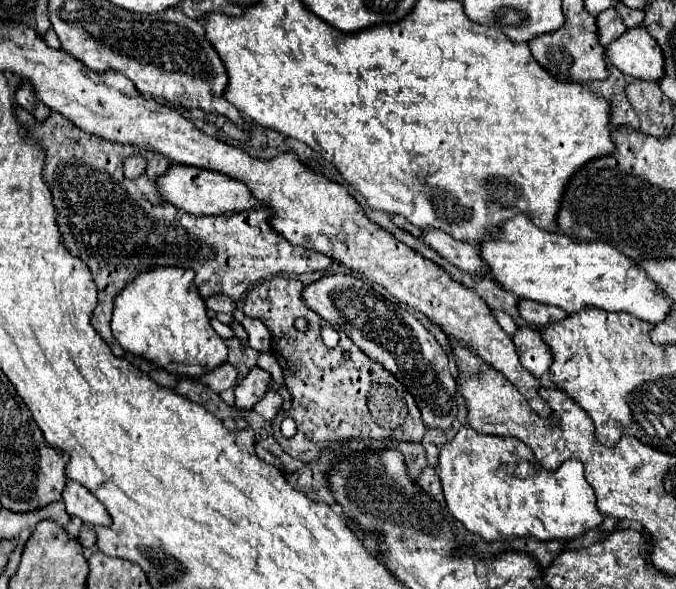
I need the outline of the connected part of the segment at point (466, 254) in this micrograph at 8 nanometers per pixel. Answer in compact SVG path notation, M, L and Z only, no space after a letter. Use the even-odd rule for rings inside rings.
M424 229L420 239L436 253L440 253L446 261L450 261L452 265L456 265L466 273L480 273L480 275L488 273L484 261L480 261L480 253L476 245L458 241L440 229Z

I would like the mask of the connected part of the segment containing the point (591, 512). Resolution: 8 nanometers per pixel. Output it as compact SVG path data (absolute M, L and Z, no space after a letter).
M462 427L442 447L438 459L438 475L442 481L448 513L464 523L468 531L480 535L486 541L508 541L512 537L534 537L538 541L574 539L604 521L602 513L596 507L594 489L590 489L588 481L584 479L580 461L568 459L554 471L542 469L536 463L532 449L514 437L480 435L470 427Z

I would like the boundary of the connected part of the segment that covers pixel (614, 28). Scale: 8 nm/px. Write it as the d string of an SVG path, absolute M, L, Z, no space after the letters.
M606 9L596 17L596 27L598 27L598 43L606 47L610 41L620 37L626 31L626 25L620 21L616 9Z

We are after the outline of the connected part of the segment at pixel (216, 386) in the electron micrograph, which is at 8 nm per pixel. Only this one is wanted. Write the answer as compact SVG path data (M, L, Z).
M230 363L220 365L220 369L214 369L212 373L206 373L200 383L208 385L212 391L220 393L226 389L234 389L236 387L236 379L238 379L238 369L232 367Z

